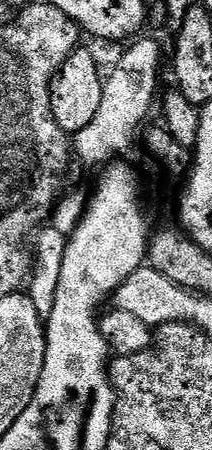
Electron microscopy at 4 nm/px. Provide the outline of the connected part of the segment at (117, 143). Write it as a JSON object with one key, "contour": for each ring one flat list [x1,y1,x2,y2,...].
{"contour":[[145,37,135,40,118,61,112,73,103,82,100,110,84,131,73,134,73,156,88,167,105,166,118,155,124,154,134,141,134,137,149,115,160,77,160,47,152,39]]}

